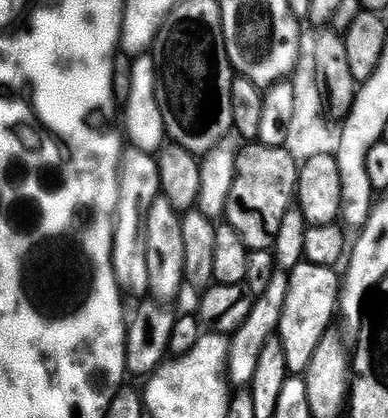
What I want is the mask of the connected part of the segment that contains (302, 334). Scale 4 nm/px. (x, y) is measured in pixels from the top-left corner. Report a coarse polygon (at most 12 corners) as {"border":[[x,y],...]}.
{"border":[[335,268],[289,272],[277,339],[286,370],[309,369],[339,310]]}

